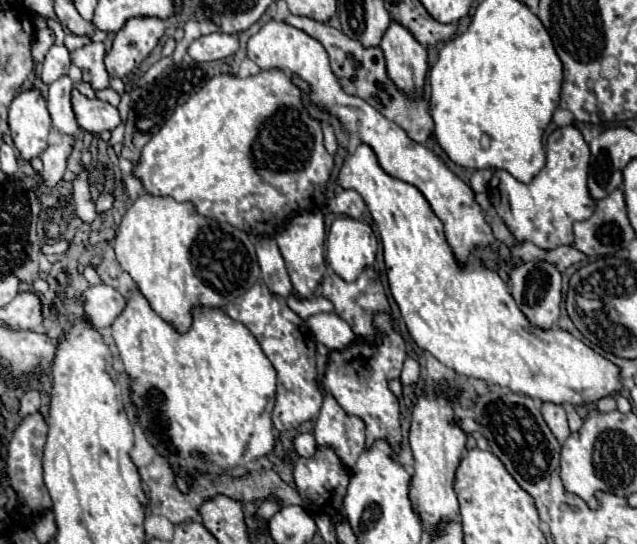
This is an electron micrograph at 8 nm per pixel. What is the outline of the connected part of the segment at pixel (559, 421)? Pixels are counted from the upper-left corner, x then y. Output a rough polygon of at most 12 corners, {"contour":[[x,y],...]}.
{"contour":[[542,403],[542,417],[554,437],[570,435],[562,405]]}

